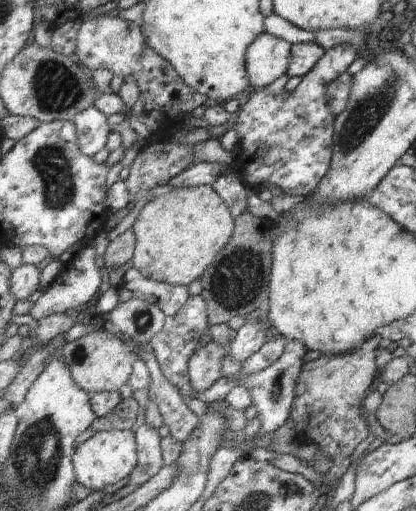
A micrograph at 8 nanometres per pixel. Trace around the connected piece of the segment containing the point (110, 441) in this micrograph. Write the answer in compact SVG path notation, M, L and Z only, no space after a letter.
M130 430L96 432L93 437L77 447L73 457L77 483L89 492L104 491L129 478L138 463L139 447L135 433Z

